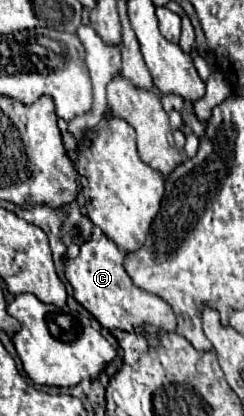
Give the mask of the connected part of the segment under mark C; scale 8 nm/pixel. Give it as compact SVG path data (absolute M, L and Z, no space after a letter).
M93 239L81 243L79 255L75 259L63 257L65 277L73 287L73 297L109 331L139 331L143 325L155 325L161 331L175 331L175 313L157 295L151 295L133 285L131 277L123 269L125 253L109 239Z

